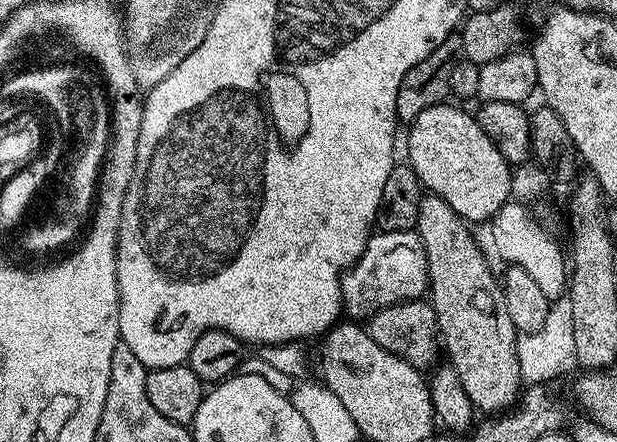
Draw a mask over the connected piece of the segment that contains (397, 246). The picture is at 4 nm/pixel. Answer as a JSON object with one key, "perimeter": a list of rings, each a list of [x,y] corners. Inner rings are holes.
{"perimeter":[[[376,231],[367,240],[367,249],[343,273],[343,307],[351,318],[367,318],[385,306],[404,300],[418,300],[428,291],[427,255],[418,231]]]}

